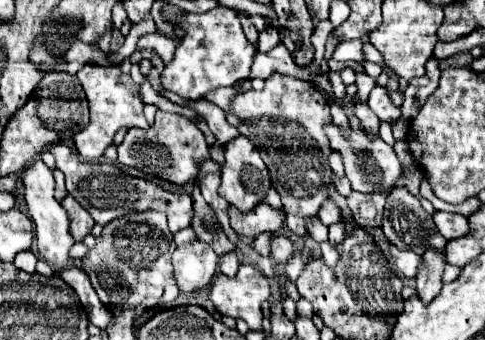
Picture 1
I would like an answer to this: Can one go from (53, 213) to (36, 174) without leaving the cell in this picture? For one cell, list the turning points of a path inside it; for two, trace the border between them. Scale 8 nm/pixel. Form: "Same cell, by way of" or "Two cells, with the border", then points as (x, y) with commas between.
Same cell, by way of (40, 193)

